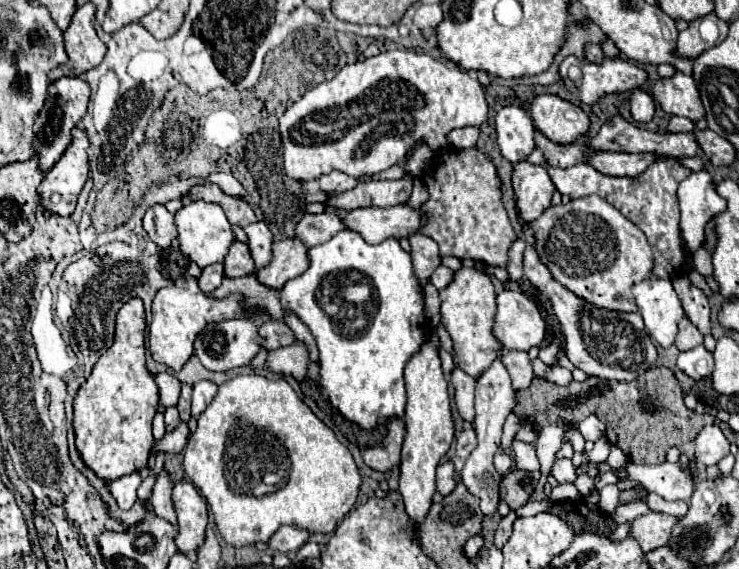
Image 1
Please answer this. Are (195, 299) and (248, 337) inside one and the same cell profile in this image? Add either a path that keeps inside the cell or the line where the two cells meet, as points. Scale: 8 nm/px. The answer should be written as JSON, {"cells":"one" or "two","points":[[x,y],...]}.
{"cells":"two","points":[[194,354],[194,341],[208,323],[225,321],[227,318],[250,318]]}

